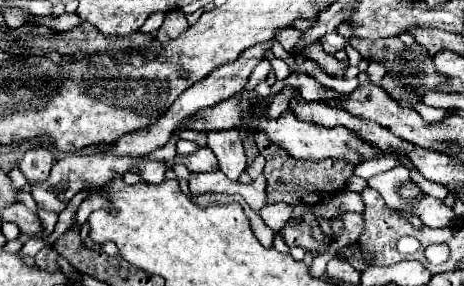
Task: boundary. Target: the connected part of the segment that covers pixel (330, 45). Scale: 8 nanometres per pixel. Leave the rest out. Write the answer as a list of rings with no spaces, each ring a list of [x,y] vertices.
[[[328,32],[328,34],[324,34],[322,38],[320,38],[320,44],[322,44],[322,48],[324,48],[324,52],[326,54],[334,54],[334,52],[338,52],[338,50],[344,50],[344,44],[346,44],[348,40],[344,38],[344,36],[340,36],[338,32]]]

